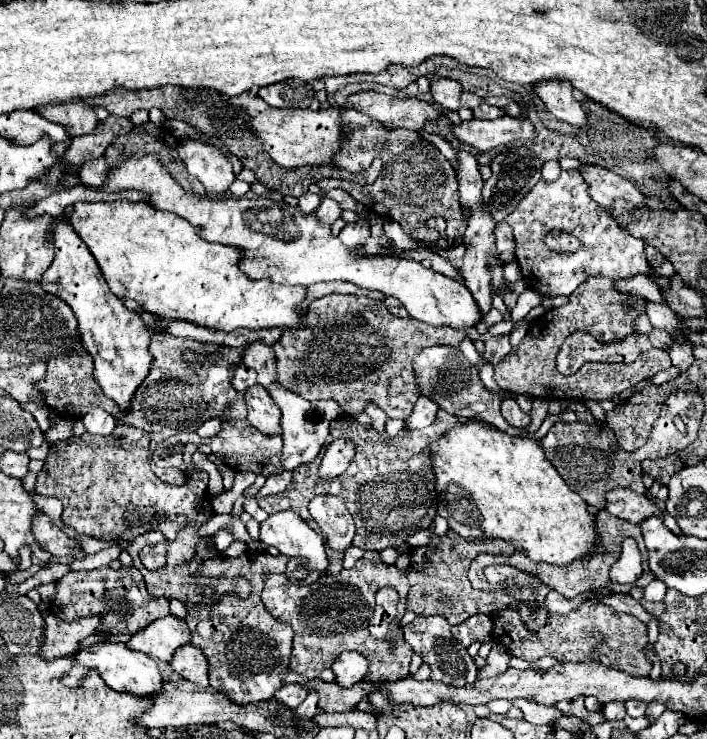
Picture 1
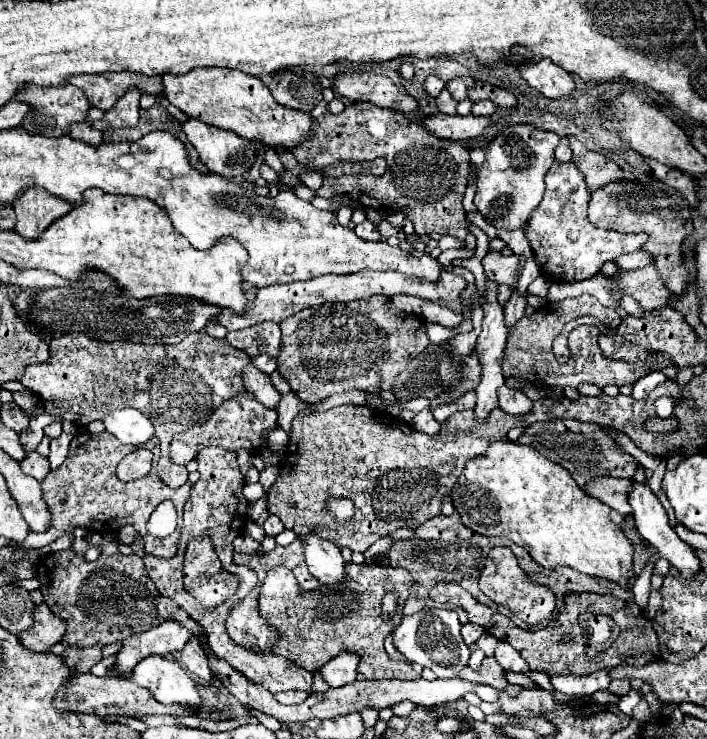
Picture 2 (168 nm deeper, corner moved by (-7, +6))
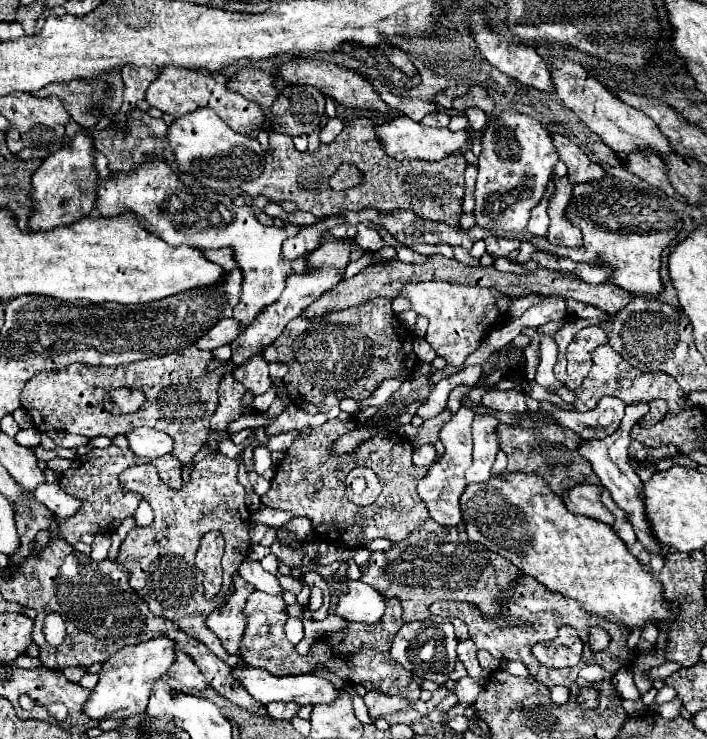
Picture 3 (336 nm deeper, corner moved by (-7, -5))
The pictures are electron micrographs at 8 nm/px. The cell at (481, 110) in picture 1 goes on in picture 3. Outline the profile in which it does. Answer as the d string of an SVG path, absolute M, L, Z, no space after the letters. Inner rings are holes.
M467 108L467 110L465 110L465 116L469 118L469 124L471 124L477 132L483 130L485 124L487 124L487 114L485 114L483 110L479 110L479 108Z

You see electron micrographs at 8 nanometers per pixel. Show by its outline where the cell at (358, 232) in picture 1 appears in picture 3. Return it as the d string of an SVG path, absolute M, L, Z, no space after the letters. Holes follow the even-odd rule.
M359 224L357 226L357 244L365 250L365 252L377 252L381 250L385 244L383 244L383 238L379 236L379 232L375 228L369 228L369 226L363 226Z

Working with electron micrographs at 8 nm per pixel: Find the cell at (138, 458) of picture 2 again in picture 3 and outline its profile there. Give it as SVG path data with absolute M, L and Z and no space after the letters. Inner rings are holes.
M221 452L217 454L211 454L207 456L205 460L197 462L195 468L191 470L191 480L189 482L183 482L183 486L179 490L173 490L169 488L167 484L161 482L159 474L157 474L157 468L155 466L133 466L133 468L127 468L123 474L121 474L121 486L125 490L133 490L133 492L139 492L155 510L155 520L145 526L145 528L135 528L121 544L119 548L119 554L117 554L117 562L123 564L131 576L129 576L129 584L131 588L149 604L151 612L155 616L161 616L161 618L167 618L171 622L177 622L179 628L191 636L191 638L197 638L201 640L213 654L217 654L221 660L225 660L229 666L235 666L241 660L241 656L231 656L227 654L221 644L219 644L219 638L205 626L205 618L209 612L213 612L218 606L219 602L227 595L229 590L229 584L233 580L233 574L237 572L237 568L241 566L241 562L247 558L247 552L251 548L249 544L249 526L251 526L251 512L249 508L245 506L245 488L241 482L237 482L237 462L223 456ZM209 530L217 530L223 534L225 538L225 554L223 554L223 590L221 594L217 595L218 598L205 598L205 592L203 587L203 574L199 572L199 568L195 566L195 552L200 545L200 541L205 532Z

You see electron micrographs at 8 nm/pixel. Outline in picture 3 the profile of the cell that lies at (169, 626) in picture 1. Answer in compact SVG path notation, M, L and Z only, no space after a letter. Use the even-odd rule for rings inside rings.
M155 638L151 642L143 642L137 646L121 648L111 660L107 660L99 672L99 682L93 688L89 700L83 704L83 712L91 720L125 720L137 714L143 714L147 708L147 700L151 696L151 686L159 680L169 666L175 662L173 642L167 638Z

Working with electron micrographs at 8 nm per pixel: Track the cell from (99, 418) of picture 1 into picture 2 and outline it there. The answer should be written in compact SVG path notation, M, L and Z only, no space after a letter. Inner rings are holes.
M113 409L103 419L103 425L105 431L115 435L121 443L135 445L135 447L143 445L155 435L151 421L137 409Z

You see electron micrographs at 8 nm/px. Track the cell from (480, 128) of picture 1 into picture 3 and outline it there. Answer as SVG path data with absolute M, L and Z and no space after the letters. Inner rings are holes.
M399 116L391 122L385 122L375 128L375 138L379 140L383 152L395 160L443 160L445 156L457 154L463 146L467 146L465 132L451 132L449 128L427 128L407 116Z

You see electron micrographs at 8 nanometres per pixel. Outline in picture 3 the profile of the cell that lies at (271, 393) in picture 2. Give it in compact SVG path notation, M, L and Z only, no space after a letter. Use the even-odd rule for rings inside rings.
M253 356L253 360L245 360L245 364L235 366L233 376L249 392L255 392L255 396L259 396L271 388L269 364L263 360L263 356Z

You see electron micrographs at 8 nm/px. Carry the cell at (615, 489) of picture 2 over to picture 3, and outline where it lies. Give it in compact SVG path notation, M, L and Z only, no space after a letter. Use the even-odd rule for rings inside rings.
M577 484L571 488L571 492L563 492L561 500L569 512L579 516L589 516L593 520L601 520L609 526L613 526L613 514L601 504L601 486L595 484Z

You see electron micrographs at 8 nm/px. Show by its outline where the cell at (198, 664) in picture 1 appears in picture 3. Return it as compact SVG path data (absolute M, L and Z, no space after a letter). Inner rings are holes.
M183 652L175 654L175 662L169 668L167 676L175 678L179 684L183 684L185 688L191 688L191 690L205 690L207 688L207 682L203 680L203 674L199 672L197 664Z

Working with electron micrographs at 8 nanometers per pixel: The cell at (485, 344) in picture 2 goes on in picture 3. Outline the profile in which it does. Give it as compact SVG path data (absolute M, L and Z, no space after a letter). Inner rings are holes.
M493 414L475 416L473 420L473 464L465 472L467 484L485 482L491 478L491 468L499 452L499 442L495 434L497 424L499 422Z

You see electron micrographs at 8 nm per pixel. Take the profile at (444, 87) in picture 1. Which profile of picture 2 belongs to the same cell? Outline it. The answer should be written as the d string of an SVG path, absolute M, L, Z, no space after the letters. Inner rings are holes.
M443 89L443 91L439 93L439 97L437 97L437 107L439 107L441 113L449 113L449 115L457 113L457 101L451 97L451 93L449 93L447 89Z

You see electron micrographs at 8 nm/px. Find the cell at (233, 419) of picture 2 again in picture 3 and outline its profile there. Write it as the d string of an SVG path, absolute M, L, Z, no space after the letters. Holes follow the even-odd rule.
M223 376L221 384L219 384L219 404L217 404L217 410L211 418L211 434L209 434L209 440L207 440L207 446L211 446L213 450L219 446L215 436L213 436L213 430L227 430L227 424L233 422L237 416L241 416L241 412L245 410L241 398L245 394L245 388L243 384L239 384L233 376Z

